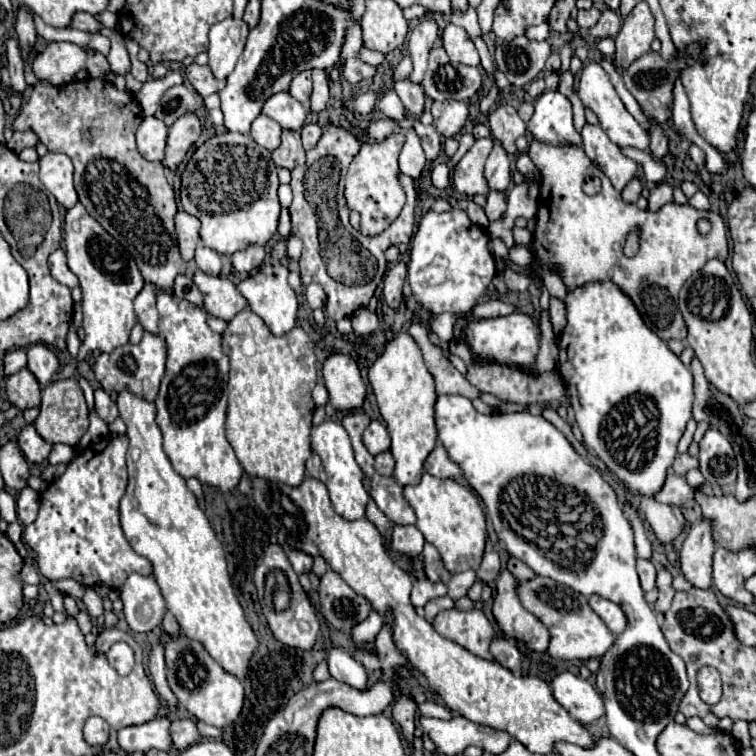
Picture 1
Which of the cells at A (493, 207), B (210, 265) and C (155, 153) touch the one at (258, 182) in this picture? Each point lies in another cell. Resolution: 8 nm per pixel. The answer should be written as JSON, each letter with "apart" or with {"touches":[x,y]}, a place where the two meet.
{"A":"apart","B":{"touches":[210,248]},"C":"apart"}

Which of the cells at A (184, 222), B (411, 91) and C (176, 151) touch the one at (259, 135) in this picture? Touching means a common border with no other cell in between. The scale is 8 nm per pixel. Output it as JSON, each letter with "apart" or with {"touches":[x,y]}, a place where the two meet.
{"A":"apart","B":"apart","C":"apart"}

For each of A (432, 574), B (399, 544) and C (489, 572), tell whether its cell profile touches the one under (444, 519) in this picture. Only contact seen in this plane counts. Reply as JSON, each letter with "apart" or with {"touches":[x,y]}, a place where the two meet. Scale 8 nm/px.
{"A":{"touches":[439,556]},"B":{"touches":[420,532]},"C":{"touches":[481,560]}}

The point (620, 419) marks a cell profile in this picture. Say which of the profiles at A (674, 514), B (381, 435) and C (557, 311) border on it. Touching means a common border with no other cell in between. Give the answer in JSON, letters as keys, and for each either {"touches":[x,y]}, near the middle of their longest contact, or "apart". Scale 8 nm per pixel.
{"A":{"touches":[645,496]},"B":"apart","C":{"touches":[566,320]}}

